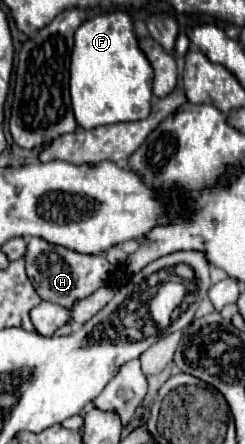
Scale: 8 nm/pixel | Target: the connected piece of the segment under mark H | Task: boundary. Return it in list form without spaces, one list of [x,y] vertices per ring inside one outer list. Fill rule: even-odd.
[[[32,237],[26,251],[26,273],[44,301],[72,309],[76,301],[86,299],[96,289],[110,283],[114,279],[116,267],[110,265],[104,255],[82,255],[60,245],[50,245],[40,237]]]

